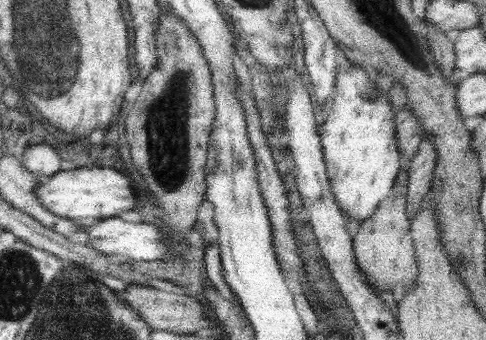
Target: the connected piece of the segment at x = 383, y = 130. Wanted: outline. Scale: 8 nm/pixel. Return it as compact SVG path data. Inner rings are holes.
M351 62L347 63L347 67L337 71L331 99L329 105L325 108L324 121L321 125L322 133L319 137L325 171L327 178L329 178L329 187L335 202L339 204L341 213L348 221L353 220L362 223L375 213L377 204L389 194L395 176L399 172L401 158L398 145L396 145L394 112L391 110L386 88L384 91L377 91L367 101L361 101L359 93L355 93L355 73L359 73L359 71L361 71L361 66Z

